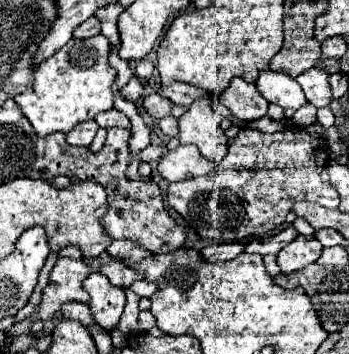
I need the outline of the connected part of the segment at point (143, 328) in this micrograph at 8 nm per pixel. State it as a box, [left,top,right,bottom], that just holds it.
[138,310,156,333]

